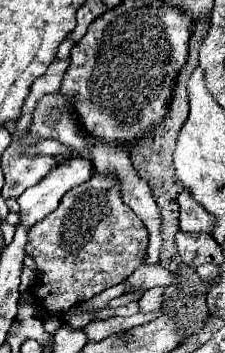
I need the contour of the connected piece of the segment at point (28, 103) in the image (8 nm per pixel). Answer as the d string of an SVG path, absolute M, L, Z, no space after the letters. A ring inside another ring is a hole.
M55 60L49 68L47 68L47 74L39 76L33 86L31 86L31 92L25 100L25 106L23 106L23 116L21 120L17 122L17 128L25 128L31 120L31 110L35 110L35 104L37 100L43 96L43 94L49 94L49 92L59 92L59 86L61 86L61 80L63 80L63 74L67 72L67 66L69 66L69 60Z

